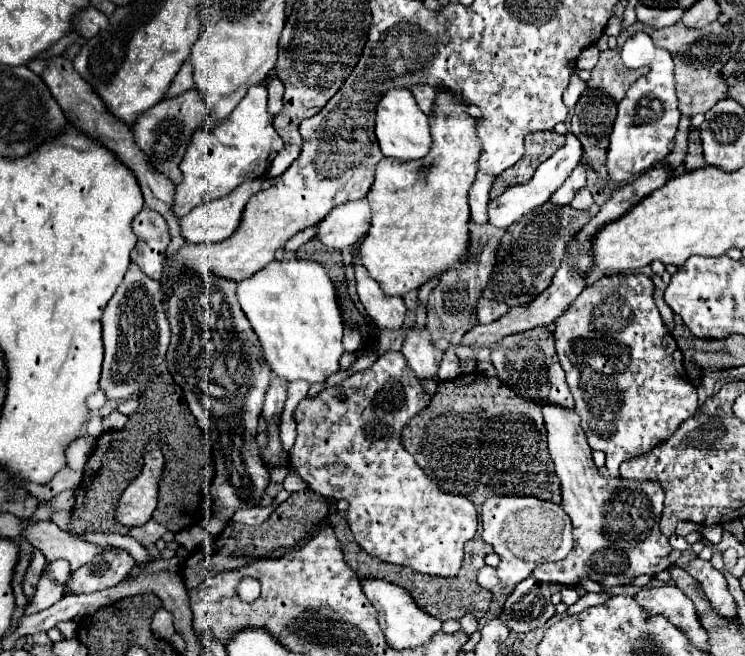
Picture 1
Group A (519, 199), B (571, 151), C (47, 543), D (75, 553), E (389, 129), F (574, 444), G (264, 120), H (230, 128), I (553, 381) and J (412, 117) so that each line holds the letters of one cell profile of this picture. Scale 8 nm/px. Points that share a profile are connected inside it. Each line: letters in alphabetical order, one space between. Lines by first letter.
A B
C D
E J
F
G H
I

